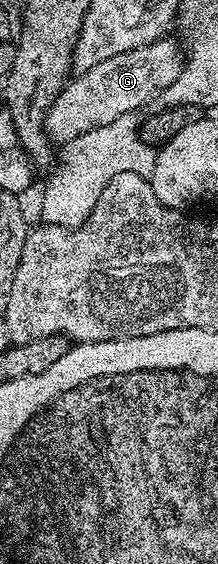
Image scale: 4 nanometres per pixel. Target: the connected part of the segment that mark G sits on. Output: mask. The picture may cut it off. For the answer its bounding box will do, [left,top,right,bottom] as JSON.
[46,36,184,144]

